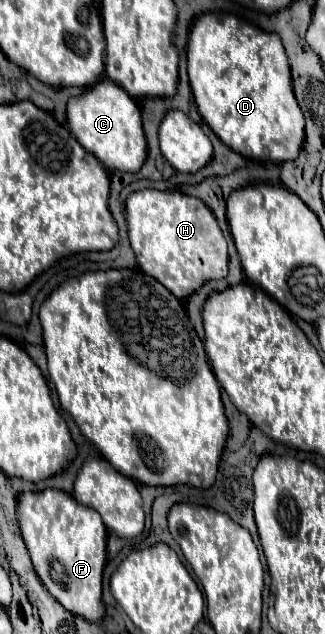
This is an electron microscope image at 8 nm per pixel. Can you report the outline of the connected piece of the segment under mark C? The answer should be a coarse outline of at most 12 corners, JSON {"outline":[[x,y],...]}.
{"outline":[[110,80],[68,104],[76,140],[108,170],[146,158],[140,108]]}

